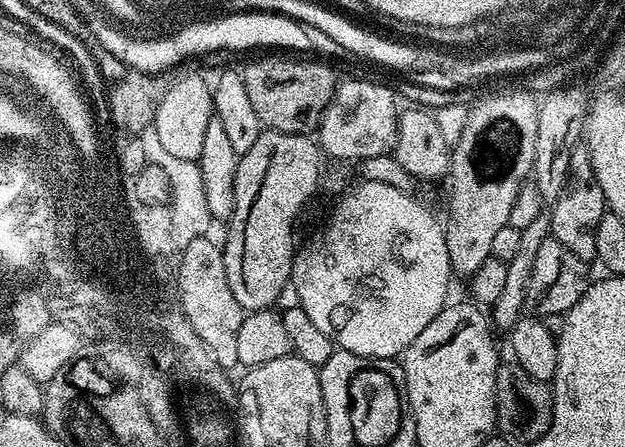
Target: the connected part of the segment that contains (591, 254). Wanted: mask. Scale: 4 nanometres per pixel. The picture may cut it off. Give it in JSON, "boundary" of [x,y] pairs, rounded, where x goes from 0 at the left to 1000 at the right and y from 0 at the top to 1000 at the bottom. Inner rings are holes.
{"boundary":[[[936,329],[918,331],[910,358],[910,383],[901,412],[901,430],[882,456],[878,479],[878,512],[882,528],[901,546],[901,555],[909,555],[912,564],[920,564],[926,582],[938,591],[947,588],[955,575],[952,555],[952,519],[958,510],[958,492],[971,474],[965,421],[958,421],[958,403],[952,403],[952,385],[946,376],[942,340]]]}

